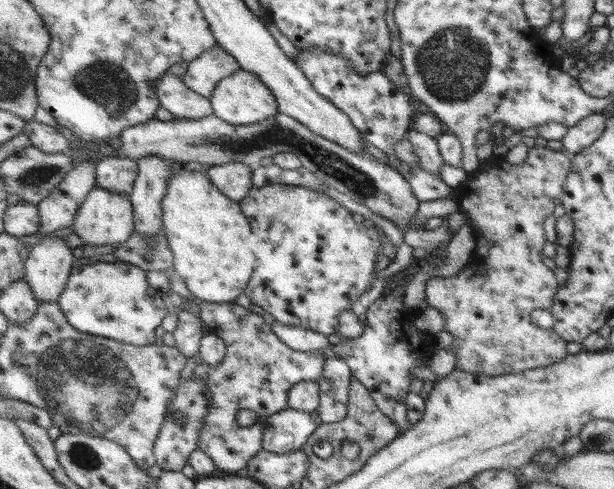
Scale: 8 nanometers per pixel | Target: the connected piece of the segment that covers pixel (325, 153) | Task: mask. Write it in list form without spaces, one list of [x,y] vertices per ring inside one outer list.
[[[278,112],[275,116],[270,116],[255,124],[237,125],[225,122],[225,120],[214,114],[202,119],[172,118],[170,121],[163,121],[155,118],[149,122],[125,129],[119,135],[121,145],[117,148],[118,155],[136,161],[153,155],[165,160],[173,160],[179,167],[199,167],[205,170],[211,166],[235,162],[242,162],[253,168],[259,165],[263,158],[269,158],[269,156],[273,158],[279,153],[291,153],[297,155],[297,158],[301,159],[302,166],[313,172],[321,180],[324,180],[327,185],[346,194],[357,203],[367,206],[372,212],[379,214],[381,217],[390,220],[403,232],[408,230],[412,218],[418,213],[421,201],[415,196],[411,183],[397,169],[384,164],[379,159],[375,159],[375,157],[363,150],[351,152],[348,148],[313,133],[307,126],[282,112]]]

